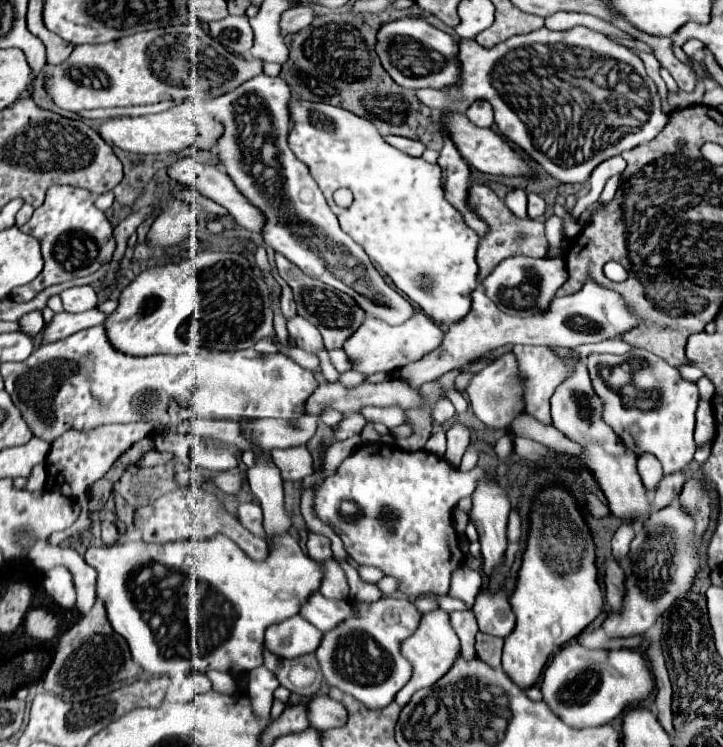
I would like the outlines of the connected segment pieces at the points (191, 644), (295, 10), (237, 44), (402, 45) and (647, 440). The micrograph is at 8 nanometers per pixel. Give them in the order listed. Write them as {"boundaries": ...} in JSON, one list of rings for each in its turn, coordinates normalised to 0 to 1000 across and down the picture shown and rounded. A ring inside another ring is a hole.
{"boundaries":[[[[297,715],[297,720],[289,720],[286,726],[231,726],[217,744],[192,726],[123,731],[118,752],[134,763],[134,803],[142,803],[148,830],[156,843],[176,857],[187,889],[206,902],[231,902],[234,881],[248,884],[256,894],[261,886],[270,900],[281,902],[289,897],[322,905],[347,900],[364,889],[367,843],[375,835],[408,825],[416,806],[441,787],[447,771],[441,755],[414,734],[402,715],[383,718],[364,752],[342,747],[342,742],[308,715]]],[[[414,5],[414,8],[405,8],[405,11],[394,13],[394,16],[389,19],[389,29],[386,29],[386,35],[389,35],[389,48],[400,48],[400,46],[414,43],[416,37],[427,35],[430,27],[433,27],[433,16],[430,16],[430,11],[422,8],[422,5]]],[[[314,21],[289,29],[289,46],[325,72],[342,72],[350,62],[350,40],[344,37],[342,21]]],[[[555,24],[527,35],[521,46],[521,72],[527,78],[530,91],[538,102],[557,118],[580,120],[580,118],[613,118],[635,104],[635,80],[632,80],[632,56],[591,32],[585,24]]],[[[878,466],[862,477],[820,474],[812,479],[812,493],[820,522],[834,538],[834,565],[840,565],[851,576],[851,581],[856,581],[856,586],[873,605],[878,605],[881,610],[887,610],[889,605],[906,608],[917,621],[920,635],[945,629],[959,616],[959,608],[964,602],[959,592],[959,573],[967,538],[967,522],[961,511],[945,509],[939,495],[928,493],[923,485],[917,485],[917,479],[887,466]],[[862,487],[873,490],[873,514],[881,522],[895,522],[898,530],[892,530],[895,525],[856,525],[842,519],[842,495]]]]}

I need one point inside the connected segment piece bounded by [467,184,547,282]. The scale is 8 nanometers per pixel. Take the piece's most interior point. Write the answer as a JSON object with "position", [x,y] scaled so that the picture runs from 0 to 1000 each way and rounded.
{"position":[701,316]}

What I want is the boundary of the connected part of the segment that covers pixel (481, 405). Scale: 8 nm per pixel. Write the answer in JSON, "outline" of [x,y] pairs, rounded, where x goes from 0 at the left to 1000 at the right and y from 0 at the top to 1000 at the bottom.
{"outline":[[[710,471],[690,477],[687,482],[676,485],[668,495],[663,495],[646,519],[646,527],[656,554],[679,573],[698,573],[723,554],[723,503],[715,493],[715,479]]]}

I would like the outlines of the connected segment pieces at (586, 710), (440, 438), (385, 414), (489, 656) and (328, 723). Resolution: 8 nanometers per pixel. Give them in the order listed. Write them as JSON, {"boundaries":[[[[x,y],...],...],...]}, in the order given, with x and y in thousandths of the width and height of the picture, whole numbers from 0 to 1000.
{"boundaries":[[[[787,859],[765,878],[751,900],[751,940],[768,959],[795,975],[817,975],[848,967],[862,950],[887,942],[903,924],[900,897],[892,881],[876,870],[815,870]]],[[[604,576],[596,581],[596,586],[591,589],[591,597],[588,602],[591,605],[599,605],[599,608],[611,612],[617,604],[617,578],[615,576]]],[[[533,544],[533,546],[508,546],[508,560],[516,565],[530,565],[535,573],[552,570],[560,565],[560,554],[552,544]]],[[[668,846],[660,849],[657,870],[660,870],[663,881],[671,884],[674,889],[679,889],[682,894],[693,892],[693,867],[696,867],[696,854],[685,854],[685,851],[676,851]]],[[[436,932],[425,940],[425,961],[438,977],[458,977],[477,969],[480,950],[472,940],[455,932]]]]}

